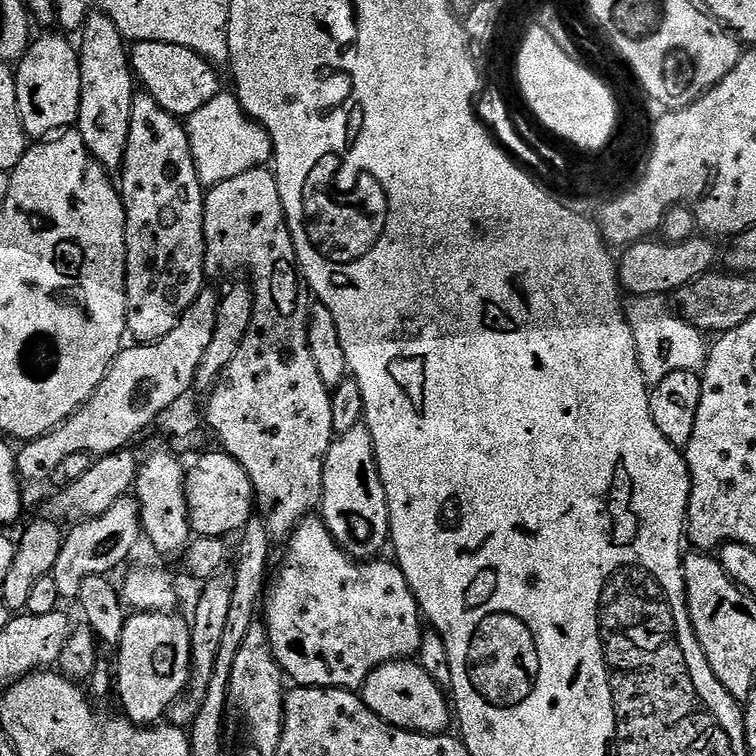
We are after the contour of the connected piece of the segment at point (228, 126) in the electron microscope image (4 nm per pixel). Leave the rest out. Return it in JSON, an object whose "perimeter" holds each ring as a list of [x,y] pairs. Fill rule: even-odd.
{"perimeter":[[[221,90],[214,99],[206,102],[206,106],[202,106],[202,110],[187,117],[186,127],[194,166],[200,183],[205,186],[238,178],[238,174],[265,167],[273,159],[270,134],[244,113],[244,107],[231,91]]]}

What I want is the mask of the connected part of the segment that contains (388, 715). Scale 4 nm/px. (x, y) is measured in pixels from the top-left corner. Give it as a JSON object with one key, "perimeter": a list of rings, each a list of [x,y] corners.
{"perimeter":[[[412,658],[391,660],[375,668],[370,678],[366,678],[362,699],[371,712],[378,714],[378,718],[393,724],[395,728],[404,728],[407,732],[444,734],[449,731],[448,723],[454,720],[445,689],[439,688],[434,678],[430,678],[422,665]]]}

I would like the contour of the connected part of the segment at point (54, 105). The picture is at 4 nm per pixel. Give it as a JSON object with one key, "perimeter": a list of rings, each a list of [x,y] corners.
{"perimeter":[[[44,34],[44,37],[33,39],[32,43],[28,45],[28,52],[18,61],[18,67],[16,68],[16,85],[18,86],[18,110],[20,111],[20,117],[24,123],[24,130],[32,138],[48,138],[53,134],[59,133],[61,130],[68,130],[73,127],[80,119],[80,99],[82,98],[82,74],[80,73],[80,53],[77,45],[72,44],[67,35],[59,34],[60,36],[52,36],[56,34]]]}

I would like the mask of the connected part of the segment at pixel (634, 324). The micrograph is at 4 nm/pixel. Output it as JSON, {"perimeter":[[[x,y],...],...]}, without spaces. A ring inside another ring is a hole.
{"perimeter":[[[667,295],[632,296],[627,301],[626,311],[631,333],[634,334],[635,348],[638,350],[639,365],[642,366],[644,380],[650,386],[662,382],[663,378],[678,370],[696,372],[703,369],[708,349],[705,337],[684,320]]]}

